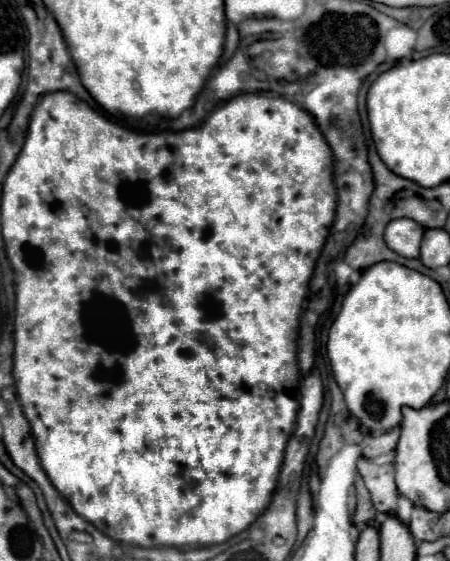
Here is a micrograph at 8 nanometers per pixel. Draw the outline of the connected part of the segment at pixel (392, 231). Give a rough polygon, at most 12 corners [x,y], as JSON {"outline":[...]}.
{"outline":[[391,220],[387,246],[405,258],[419,256],[421,224]]}

